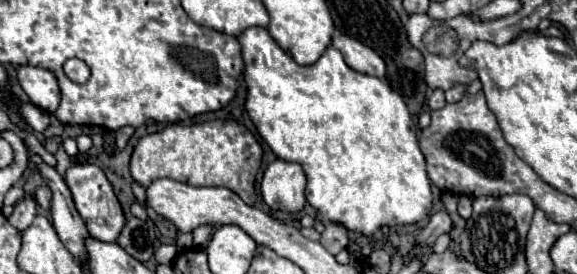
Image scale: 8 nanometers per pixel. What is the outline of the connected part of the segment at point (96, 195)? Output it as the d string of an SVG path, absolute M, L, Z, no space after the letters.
M77 163L77 165L71 165L65 173L65 183L67 187L71 189L73 193L73 201L75 201L75 207L81 215L81 219L85 221L89 233L99 239L99 241L115 241L125 225L125 217L123 217L123 211L121 211L121 205L105 177L105 173L97 167L97 165L91 165L91 163Z

